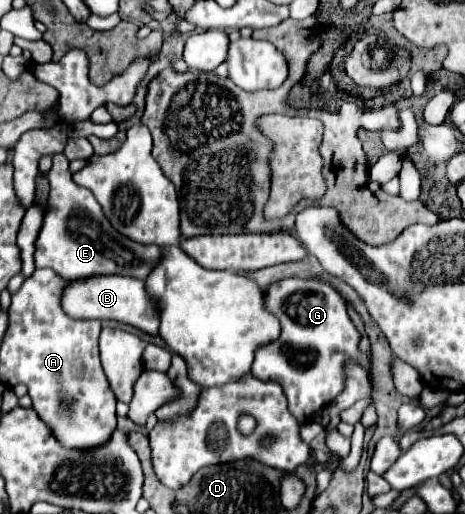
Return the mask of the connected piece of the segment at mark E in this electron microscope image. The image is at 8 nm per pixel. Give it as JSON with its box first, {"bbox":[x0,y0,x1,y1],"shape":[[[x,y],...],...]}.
{"bbox":[35,155,161,279],"shape":[[[65,155],[53,157],[53,167],[47,173],[47,179],[51,183],[51,191],[47,199],[47,213],[35,241],[37,269],[49,267],[65,279],[81,279],[105,273],[121,273],[135,279],[145,279],[149,275],[153,265],[157,265],[161,249],[157,245],[135,243],[117,233],[103,215],[93,193],[71,179],[69,161]]]}

